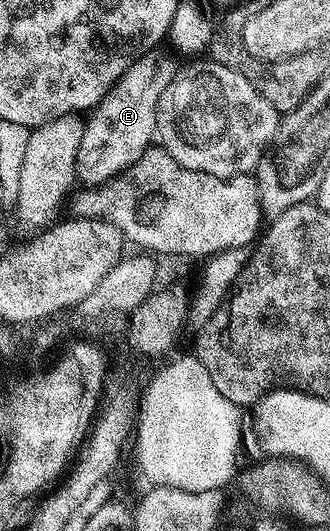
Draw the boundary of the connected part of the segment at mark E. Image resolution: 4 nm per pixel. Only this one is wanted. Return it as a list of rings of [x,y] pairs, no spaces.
[[[155,48],[144,53],[110,87],[110,91],[96,104],[96,108],[87,114],[82,131],[82,147],[78,147],[76,160],[76,180],[88,187],[105,185],[111,177],[117,177],[122,171],[129,169],[140,154],[153,144],[156,137],[156,108],[158,99],[162,99],[162,91],[170,87],[178,68],[175,56],[160,57],[161,50]]]

